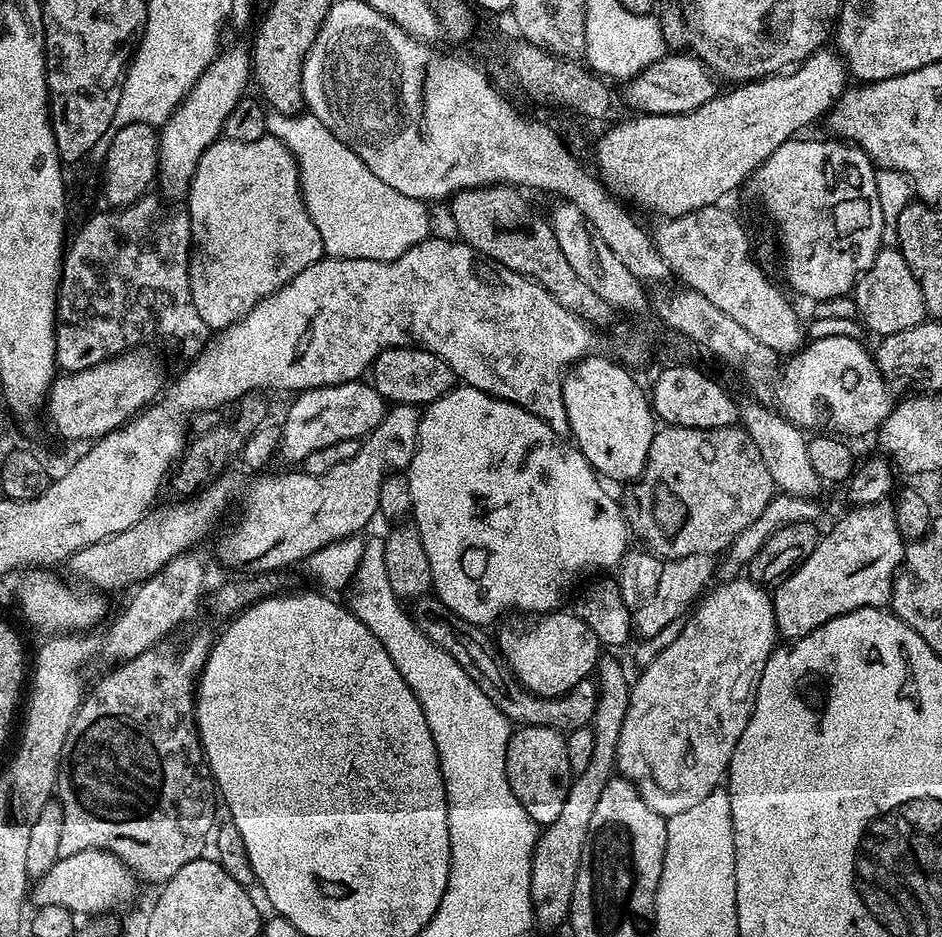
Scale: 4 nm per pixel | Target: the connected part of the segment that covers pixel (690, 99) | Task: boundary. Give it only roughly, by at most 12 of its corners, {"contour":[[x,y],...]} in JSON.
{"contour":[[665,54],[623,85],[636,114],[706,106],[717,77],[692,54]]}

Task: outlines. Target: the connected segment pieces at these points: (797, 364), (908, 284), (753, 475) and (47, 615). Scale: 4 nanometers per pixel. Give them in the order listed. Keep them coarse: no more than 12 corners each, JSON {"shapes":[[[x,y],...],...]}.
{"shapes":[[[852,336],[785,359],[775,410],[803,430],[875,433],[894,392]],[[881,247],[856,281],[859,319],[880,338],[926,319],[918,278]],[[664,426],[622,496],[664,560],[723,553],[778,492],[741,426]],[[41,566],[18,588],[25,618],[52,634],[92,630],[108,608]]]}

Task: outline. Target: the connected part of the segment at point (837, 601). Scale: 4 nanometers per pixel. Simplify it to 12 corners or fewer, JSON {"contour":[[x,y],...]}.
{"contour":[[861,504],[771,593],[776,630],[884,608],[906,541]]}

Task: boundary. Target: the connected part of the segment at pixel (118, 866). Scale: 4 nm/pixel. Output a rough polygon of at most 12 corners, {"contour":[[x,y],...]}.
{"contour":[[114,854],[62,856],[35,881],[36,908],[108,914],[136,896],[137,877]]}

